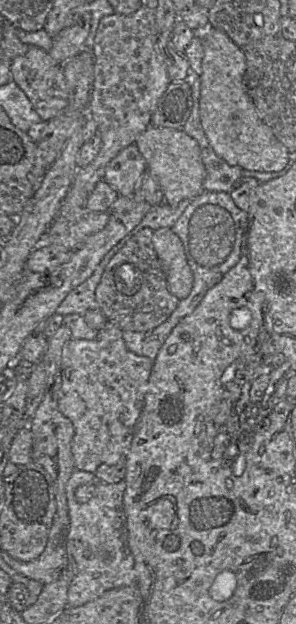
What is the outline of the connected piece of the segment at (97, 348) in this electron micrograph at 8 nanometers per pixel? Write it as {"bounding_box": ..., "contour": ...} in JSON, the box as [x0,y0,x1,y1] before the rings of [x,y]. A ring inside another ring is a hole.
{"bounding_box":[57,322,154,474],"contour":[[[107,322],[95,339],[72,338],[63,347],[57,405],[74,427],[71,452],[75,470],[94,474],[101,465],[125,461],[131,447],[154,361],[129,351],[122,336],[120,328]]]}

